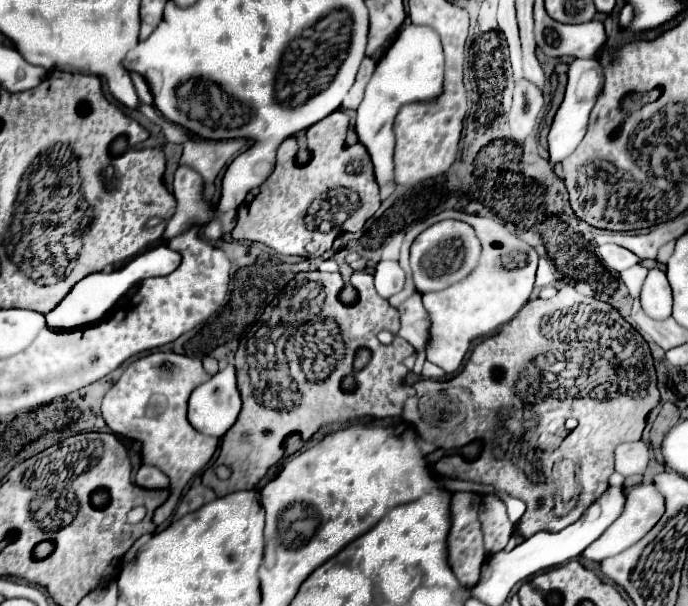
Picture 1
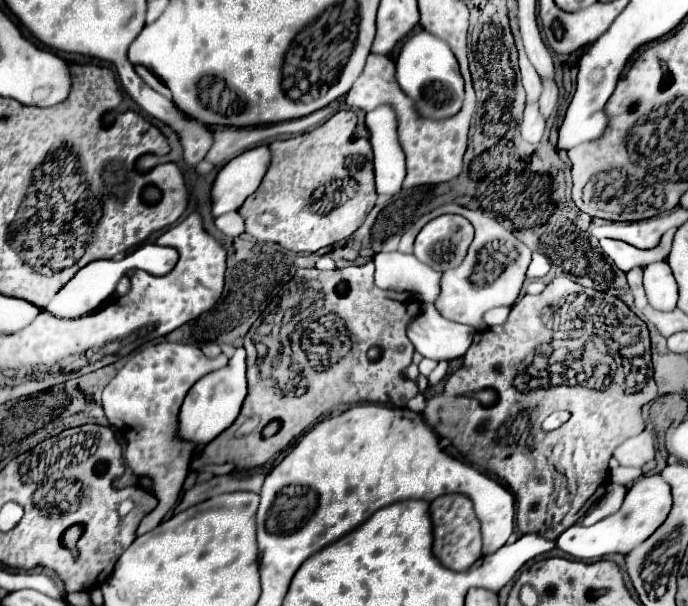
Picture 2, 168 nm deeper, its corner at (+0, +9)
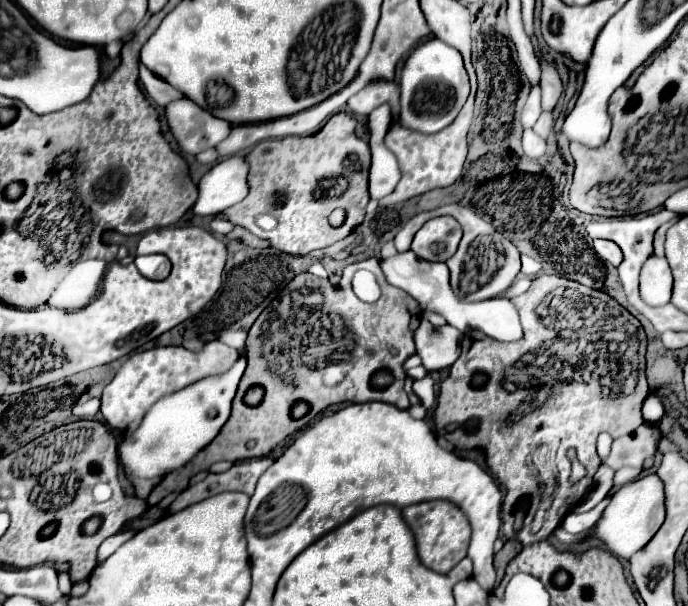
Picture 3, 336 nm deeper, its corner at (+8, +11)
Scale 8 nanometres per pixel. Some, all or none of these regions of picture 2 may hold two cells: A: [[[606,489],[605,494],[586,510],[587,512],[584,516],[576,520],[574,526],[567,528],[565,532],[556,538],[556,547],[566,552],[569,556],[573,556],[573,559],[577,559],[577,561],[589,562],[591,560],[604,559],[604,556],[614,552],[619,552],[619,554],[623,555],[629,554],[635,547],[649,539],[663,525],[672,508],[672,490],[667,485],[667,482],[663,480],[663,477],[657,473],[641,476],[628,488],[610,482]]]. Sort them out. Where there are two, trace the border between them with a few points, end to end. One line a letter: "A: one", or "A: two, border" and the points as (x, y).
A: two, border (627, 488), (621, 505), (613, 513), (587, 526), (576, 524)

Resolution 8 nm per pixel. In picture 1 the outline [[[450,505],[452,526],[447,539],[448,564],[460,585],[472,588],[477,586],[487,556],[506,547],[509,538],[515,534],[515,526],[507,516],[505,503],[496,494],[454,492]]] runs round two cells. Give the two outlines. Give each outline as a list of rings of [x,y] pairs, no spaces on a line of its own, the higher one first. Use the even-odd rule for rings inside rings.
[[[452,493],[450,503],[452,526],[447,539],[448,564],[452,569],[452,574],[455,575],[462,587],[472,588],[477,586],[481,577],[482,565],[487,558],[484,548],[484,535],[478,518],[482,496],[480,493]]]
[[[496,494],[482,496],[478,518],[484,535],[486,556],[502,551],[512,534],[515,534],[515,526],[507,516],[505,506]]]

